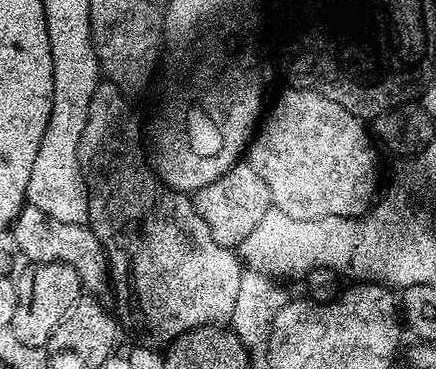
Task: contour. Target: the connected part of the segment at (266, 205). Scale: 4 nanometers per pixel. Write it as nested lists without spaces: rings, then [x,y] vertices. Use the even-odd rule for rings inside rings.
[[[246,162],[225,170],[217,182],[209,182],[209,186],[198,188],[193,199],[197,214],[201,214],[205,226],[209,226],[209,234],[213,234],[213,242],[232,250],[238,249],[239,244],[256,229],[265,212],[273,206],[269,186],[265,186],[265,182],[253,171],[253,166]]]

